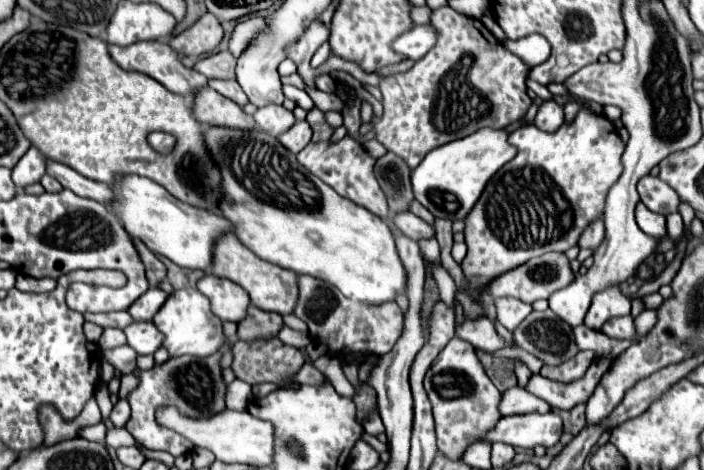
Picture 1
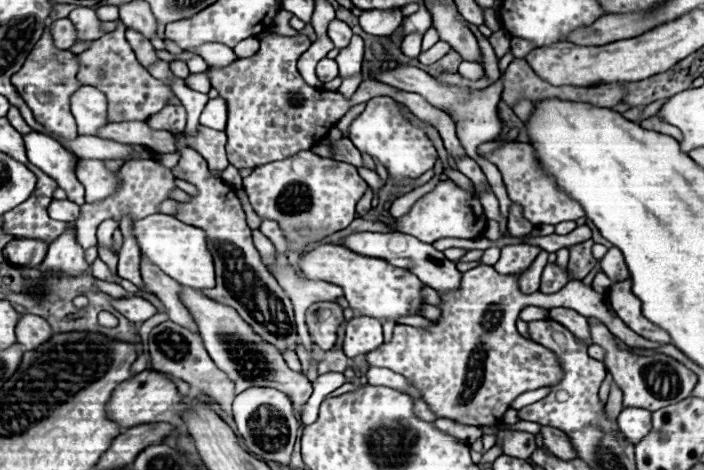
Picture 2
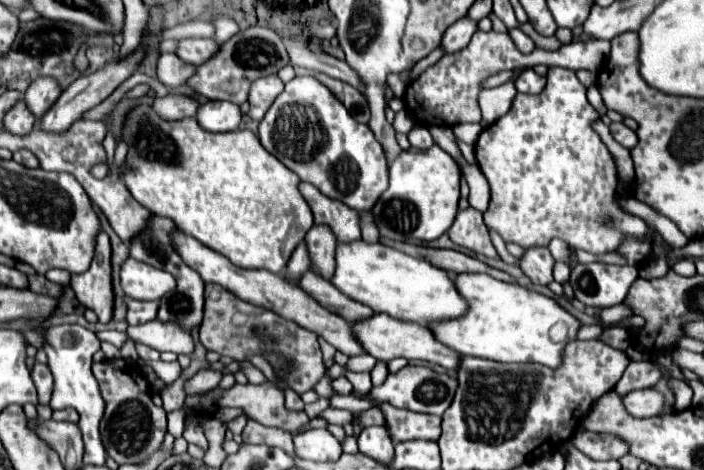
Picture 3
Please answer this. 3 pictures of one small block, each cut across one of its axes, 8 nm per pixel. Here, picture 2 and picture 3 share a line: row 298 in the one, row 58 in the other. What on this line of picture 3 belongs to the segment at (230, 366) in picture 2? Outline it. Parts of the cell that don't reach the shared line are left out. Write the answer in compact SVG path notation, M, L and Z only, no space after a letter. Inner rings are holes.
M186 38L180 40L176 54L188 62L188 64L204 64L204 60L208 62L212 56L218 54L218 50L222 48L220 42L216 42L214 38Z

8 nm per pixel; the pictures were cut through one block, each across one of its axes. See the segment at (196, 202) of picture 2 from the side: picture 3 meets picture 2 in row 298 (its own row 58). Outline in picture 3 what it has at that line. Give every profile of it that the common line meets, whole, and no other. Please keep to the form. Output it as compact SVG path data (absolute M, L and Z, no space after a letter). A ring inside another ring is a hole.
M252 26L246 30L240 30L228 42L224 42L218 56L198 66L198 72L196 76L192 76L192 80L188 80L188 86L192 86L202 96L208 96L210 100L230 100L234 104L242 104L248 100L250 84L254 80L270 74L278 74L278 70L284 68L288 62L290 58L282 38L272 28Z

